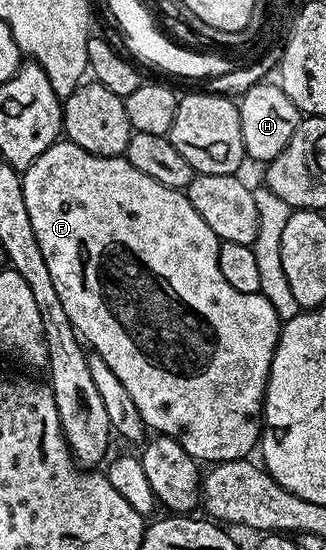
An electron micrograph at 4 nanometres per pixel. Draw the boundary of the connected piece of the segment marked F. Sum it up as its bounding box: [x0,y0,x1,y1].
[22,140,282,464]

